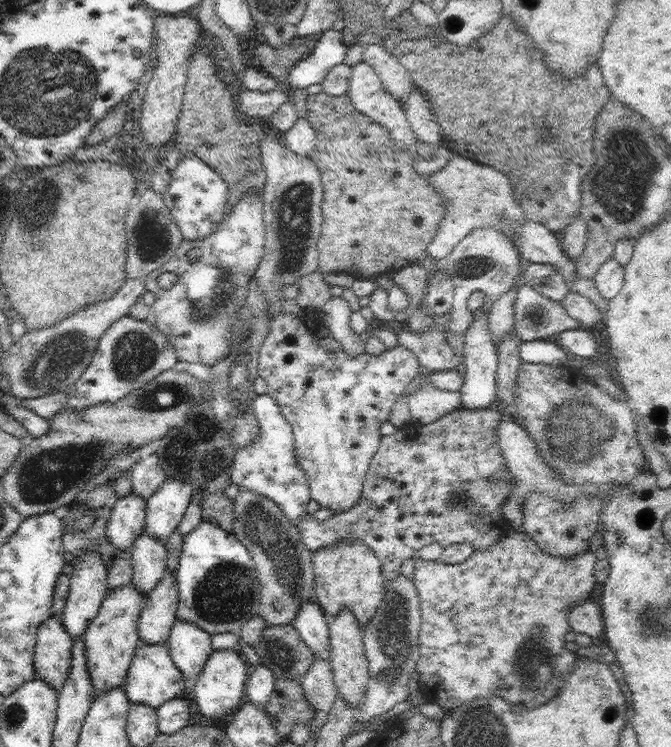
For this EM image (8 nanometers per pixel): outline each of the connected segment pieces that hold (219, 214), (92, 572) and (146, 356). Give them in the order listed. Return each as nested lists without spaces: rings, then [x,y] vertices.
[[[184,154],[171,171],[172,180],[168,183],[167,191],[162,195],[164,207],[168,207],[180,233],[186,240],[206,238],[216,230],[228,213],[228,183],[220,178],[211,166],[208,166],[196,154]]]
[[[96,550],[86,551],[84,556],[76,558],[72,572],[69,573],[69,593],[61,618],[62,625],[72,636],[72,640],[84,636],[88,625],[98,614],[102,601],[109,591],[106,580],[108,580],[108,567],[104,564],[100,552]]]
[[[128,314],[112,323],[100,337],[88,368],[68,392],[66,408],[81,412],[90,406],[113,404],[124,399],[132,390],[139,390],[162,372],[174,368],[176,362],[178,357],[168,337],[146,320],[138,320]]]

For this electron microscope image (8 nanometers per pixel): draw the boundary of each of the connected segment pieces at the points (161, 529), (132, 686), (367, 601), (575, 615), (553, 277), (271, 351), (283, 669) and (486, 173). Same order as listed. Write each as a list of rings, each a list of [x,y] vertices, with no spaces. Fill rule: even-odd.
[[[167,478],[160,489],[148,498],[144,530],[165,544],[168,537],[178,531],[191,496],[190,481]]]
[[[139,639],[132,664],[125,679],[124,689],[126,689],[128,701],[144,703],[158,708],[164,702],[172,700],[178,694],[184,692],[184,688],[186,688],[184,679],[185,675],[181,673],[176,663],[172,661],[166,644],[150,644],[146,643],[144,639]]]
[[[355,538],[342,540],[336,545],[322,547],[312,553],[315,598],[320,603],[324,615],[328,616],[328,622],[340,613],[340,609],[348,607],[352,609],[360,628],[366,628],[384,598],[386,582],[378,557],[366,543]]]
[[[586,599],[580,605],[568,609],[568,624],[574,632],[587,634],[592,639],[604,632],[601,608],[592,600]]]
[[[529,263],[525,269],[524,283],[546,297],[563,302],[570,291],[570,286],[565,282],[561,271],[552,264]]]
[[[277,312],[272,316],[268,336],[258,349],[258,375],[267,382],[268,395],[278,404],[280,413],[293,429],[297,464],[306,475],[311,498],[320,507],[340,514],[356,505],[372,458],[383,438],[381,429],[389,422],[392,408],[405,395],[406,386],[420,370],[417,356],[404,345],[386,349],[380,356],[364,351],[354,357],[344,353],[342,343],[332,337],[330,329],[318,316],[298,317],[290,312]]]
[[[270,625],[263,630],[262,640],[256,648],[256,654],[259,656],[263,665],[270,668],[273,673],[280,672],[282,676],[300,681],[302,676],[312,666],[314,657],[310,647],[306,646],[298,631],[291,625]]]
[[[454,154],[453,158],[448,161],[446,166],[442,168],[433,176],[430,176],[430,183],[443,196],[444,203],[444,220],[440,222],[438,230],[436,230],[436,236],[432,238],[432,242],[428,244],[428,254],[430,257],[434,257],[436,260],[441,260],[445,256],[448,256],[455,246],[465,237],[478,228],[496,228],[502,231],[503,225],[500,225],[500,216],[512,220],[512,222],[524,222],[529,220],[524,213],[524,209],[518,205],[518,199],[515,198],[515,191],[513,190],[512,183],[508,179],[508,175],[504,172],[496,169],[496,166],[485,165],[478,161],[466,158],[465,156]]]

